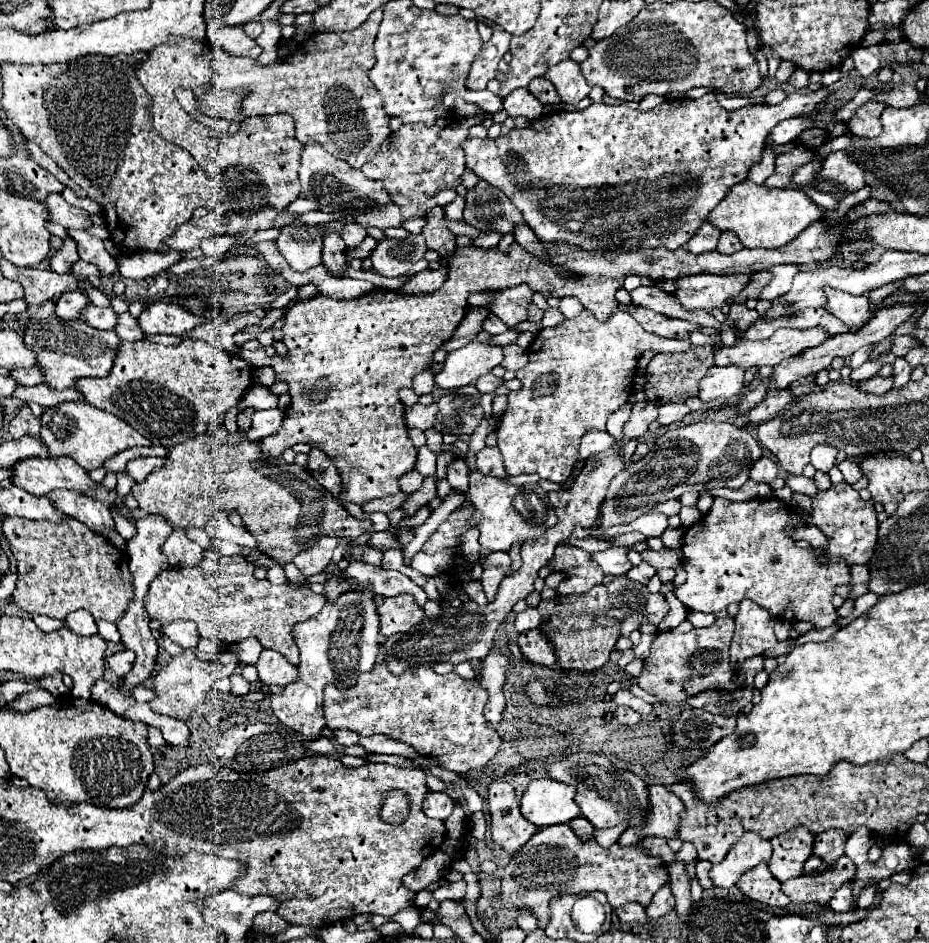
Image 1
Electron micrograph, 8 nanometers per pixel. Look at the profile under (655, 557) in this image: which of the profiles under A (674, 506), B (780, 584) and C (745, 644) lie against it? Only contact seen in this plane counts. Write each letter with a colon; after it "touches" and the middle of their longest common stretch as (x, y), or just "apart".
A: apart
B: touches (682, 555)
C: apart

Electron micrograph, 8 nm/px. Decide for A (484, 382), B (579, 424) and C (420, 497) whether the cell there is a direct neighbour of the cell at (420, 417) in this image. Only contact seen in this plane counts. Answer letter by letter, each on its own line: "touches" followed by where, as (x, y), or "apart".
A: apart
B: apart
C: apart

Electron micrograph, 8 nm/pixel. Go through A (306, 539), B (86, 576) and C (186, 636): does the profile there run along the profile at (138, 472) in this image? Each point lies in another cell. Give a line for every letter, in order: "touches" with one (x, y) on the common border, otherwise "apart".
A: touches (151, 472)
B: apart
C: apart

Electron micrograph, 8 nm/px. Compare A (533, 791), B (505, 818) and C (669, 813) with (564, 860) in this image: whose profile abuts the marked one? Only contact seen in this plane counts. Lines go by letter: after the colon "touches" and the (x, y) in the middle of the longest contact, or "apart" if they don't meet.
A: touches (553, 824)
B: touches (525, 842)
C: touches (628, 844)

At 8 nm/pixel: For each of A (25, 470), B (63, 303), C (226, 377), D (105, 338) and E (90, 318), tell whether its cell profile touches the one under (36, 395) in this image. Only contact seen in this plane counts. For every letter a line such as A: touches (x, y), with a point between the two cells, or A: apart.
A: apart
B: apart
C: touches (78, 392)
D: touches (56, 388)
E: apart

